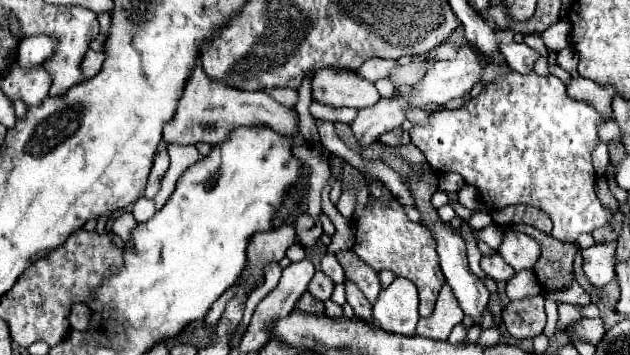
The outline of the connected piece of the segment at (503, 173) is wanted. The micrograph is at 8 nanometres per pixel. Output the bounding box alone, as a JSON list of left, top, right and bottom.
[410,68,612,242]

